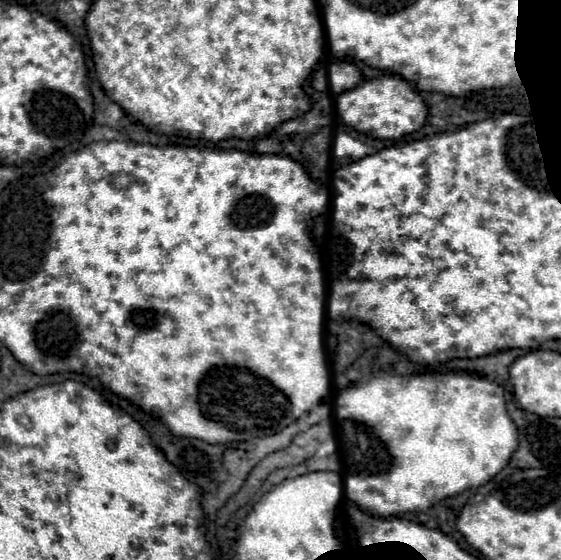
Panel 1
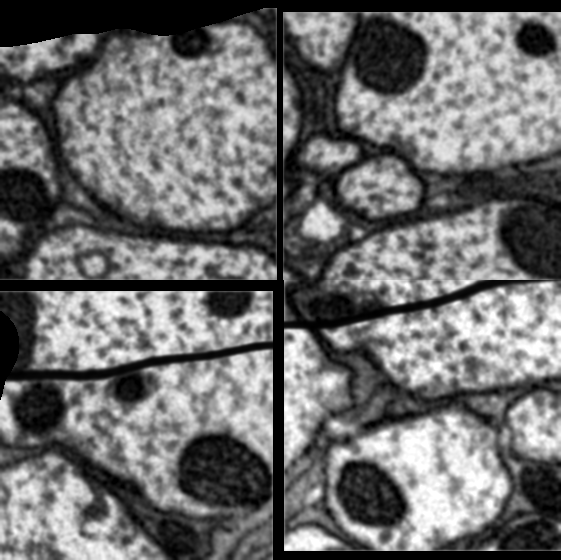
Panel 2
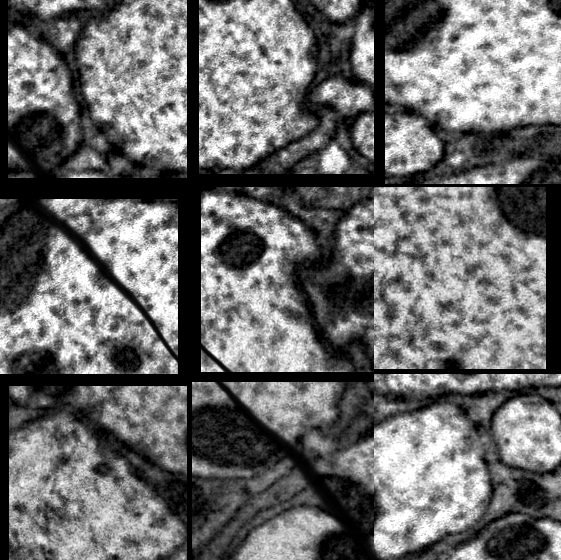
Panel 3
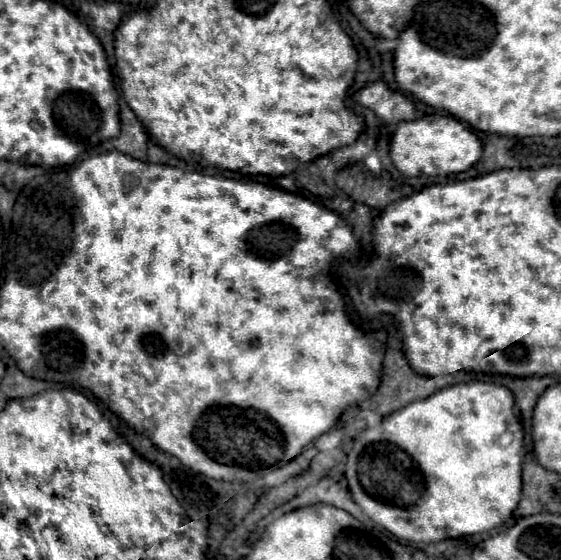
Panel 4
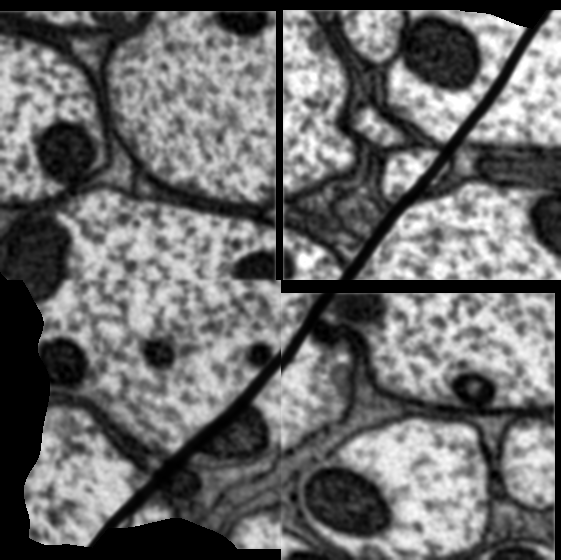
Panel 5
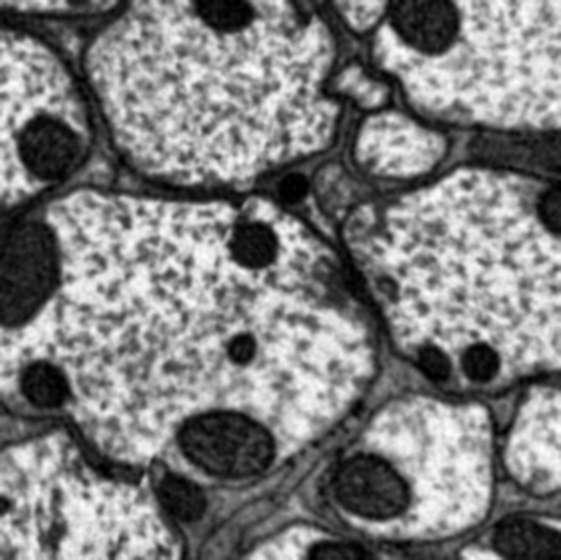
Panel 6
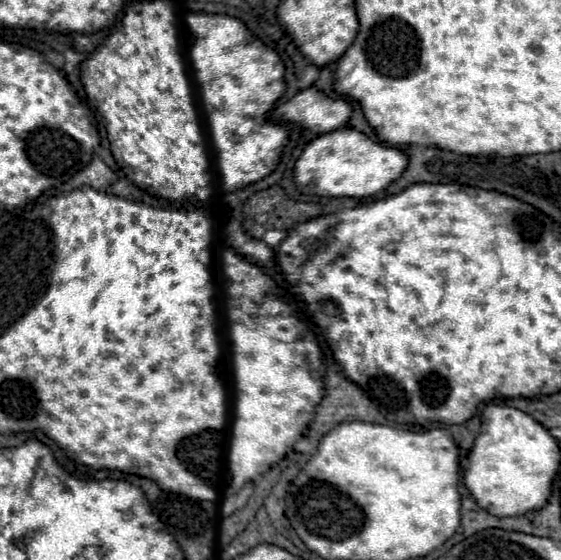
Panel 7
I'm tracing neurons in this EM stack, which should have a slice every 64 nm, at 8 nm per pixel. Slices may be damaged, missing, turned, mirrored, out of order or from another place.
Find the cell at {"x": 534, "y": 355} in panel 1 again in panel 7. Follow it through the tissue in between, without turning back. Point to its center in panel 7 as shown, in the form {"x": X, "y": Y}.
{"x": 510, "y": 472}

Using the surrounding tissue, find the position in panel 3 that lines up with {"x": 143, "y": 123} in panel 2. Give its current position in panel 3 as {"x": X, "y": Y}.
{"x": 160, "y": 66}

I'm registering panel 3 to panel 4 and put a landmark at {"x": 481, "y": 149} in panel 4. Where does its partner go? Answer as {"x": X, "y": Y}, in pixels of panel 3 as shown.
{"x": 446, "y": 148}

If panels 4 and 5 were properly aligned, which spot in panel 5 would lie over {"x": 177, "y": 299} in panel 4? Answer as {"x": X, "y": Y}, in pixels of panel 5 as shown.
{"x": 180, "y": 306}

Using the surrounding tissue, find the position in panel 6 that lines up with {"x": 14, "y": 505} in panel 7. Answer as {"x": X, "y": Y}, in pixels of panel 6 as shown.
{"x": 41, "y": 503}

